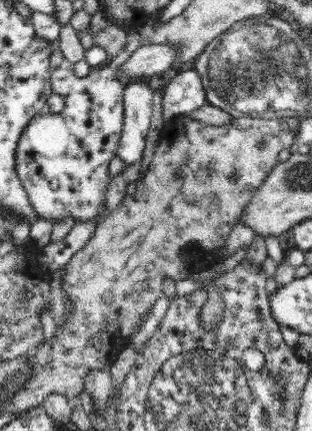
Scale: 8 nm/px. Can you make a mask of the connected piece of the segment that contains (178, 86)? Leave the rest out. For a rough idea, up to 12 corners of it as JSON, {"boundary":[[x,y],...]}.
{"boundary":[[181,71],[162,87],[165,124],[205,105],[200,75]]}

